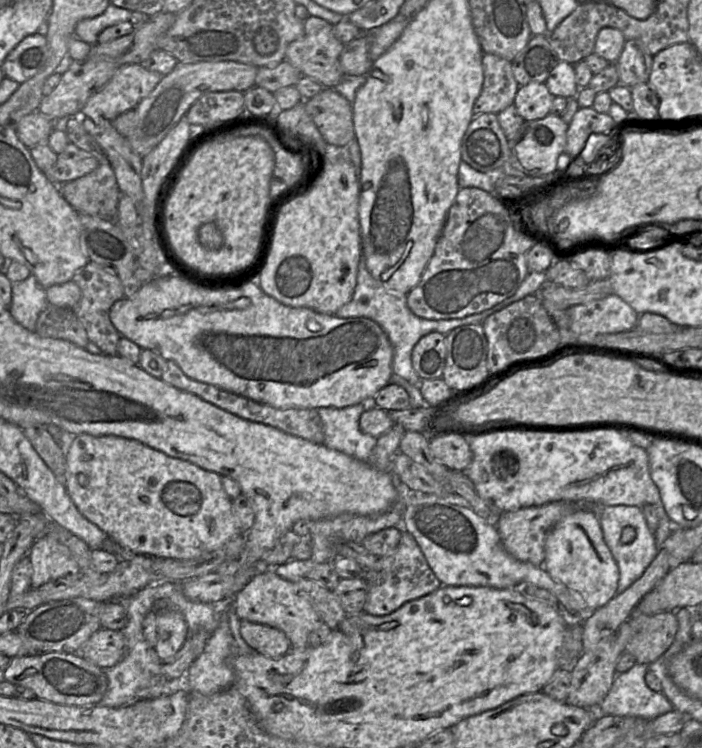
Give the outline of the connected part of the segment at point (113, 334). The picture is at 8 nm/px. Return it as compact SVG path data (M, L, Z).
M89 262L74 279L81 290L81 299L71 309L84 327L88 339L105 355L116 355L117 344L122 337L109 318L111 306L124 297L124 290L115 270L109 266Z

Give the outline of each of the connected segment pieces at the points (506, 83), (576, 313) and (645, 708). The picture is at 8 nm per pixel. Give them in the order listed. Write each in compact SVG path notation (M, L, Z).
M484 53L483 86L473 105L473 115L497 114L514 104L519 85L512 72L512 63L500 56Z
M611 294L603 299L568 309L569 329L576 335L614 334L636 328L639 315L620 297Z
M635 663L631 669L615 676L611 689L602 703L597 707L598 712L610 716L633 716L652 720L661 714L675 709L663 692L651 690L645 682L648 665Z

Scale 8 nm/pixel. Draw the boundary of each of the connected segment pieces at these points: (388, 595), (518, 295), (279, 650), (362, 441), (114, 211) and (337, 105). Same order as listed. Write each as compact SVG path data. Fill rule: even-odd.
M401 528L401 539L396 550L380 557L374 568L364 570L362 578L368 584L368 593L364 604L364 611L373 616L385 616L397 610L403 604L429 594L442 583L433 573L421 549L413 536Z
M362 251L362 259L358 267L357 284L353 296L348 303L337 310L335 315L340 318L366 317L378 323L386 333L393 347L393 373L404 378L410 384L419 387L421 379L412 367L411 356L415 344L418 342L418 340L420 340L421 337L431 332L439 332L443 335L446 335L453 329L463 325L482 324L483 321L494 312L499 311L528 295L537 293L545 281L547 281L545 271L529 271L528 275L513 295L488 310L478 314L466 316L461 319L429 320L416 316L408 308L406 300L407 295L387 291L372 277L366 268Z
M241 620L240 634L249 647L268 658L279 659L291 650L284 632L264 624Z
M363 404L343 408L320 407L316 410L322 423L324 445L358 460L369 458L377 438L362 432L359 427Z
M110 163L100 164L90 174L58 186L79 214L116 222L122 193Z
M323 88L305 107L325 142L347 146L355 139L352 104L333 88Z

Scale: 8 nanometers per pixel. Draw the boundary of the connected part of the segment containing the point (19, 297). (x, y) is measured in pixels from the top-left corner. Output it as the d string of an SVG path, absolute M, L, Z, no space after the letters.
M34 275L12 284L12 301L9 312L21 326L35 331L37 319L47 305L45 289Z

